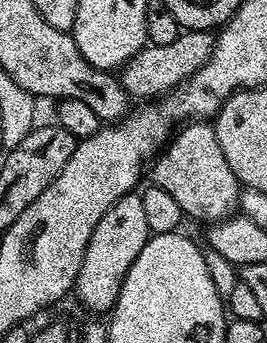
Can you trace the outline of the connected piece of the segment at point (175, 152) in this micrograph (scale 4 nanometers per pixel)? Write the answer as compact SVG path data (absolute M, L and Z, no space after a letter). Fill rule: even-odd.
M189 121L183 124L151 163L151 182L166 189L166 193L182 205L189 220L201 219L204 225L211 225L237 214L242 184L234 177L234 169L230 169L222 153L222 145L218 145L216 129L211 122Z

